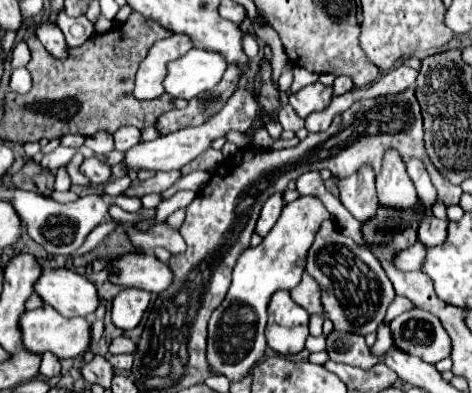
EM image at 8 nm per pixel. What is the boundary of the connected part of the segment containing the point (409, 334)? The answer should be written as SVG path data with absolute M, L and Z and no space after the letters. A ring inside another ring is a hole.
M420 309L402 313L390 323L390 329L394 345L404 353L416 355L432 365L450 357L450 337L444 331L440 319L436 319L432 313Z

